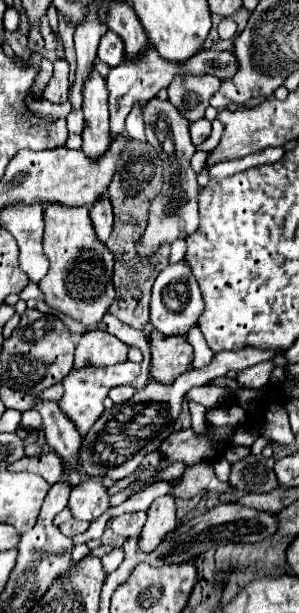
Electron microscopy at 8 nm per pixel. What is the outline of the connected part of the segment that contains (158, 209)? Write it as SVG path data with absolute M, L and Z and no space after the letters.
M152 98L144 106L144 124L146 124L146 138L148 142L160 150L162 162L162 176L164 176L164 188L162 192L152 200L150 212L148 212L148 226L144 236L138 240L136 250L138 258L146 260L158 252L162 244L172 244L178 238L190 236L190 232L196 232L198 228L198 184L196 174L190 168L190 158L194 156L196 148L190 142L188 134L188 122L184 116L178 114L178 110L166 100Z

